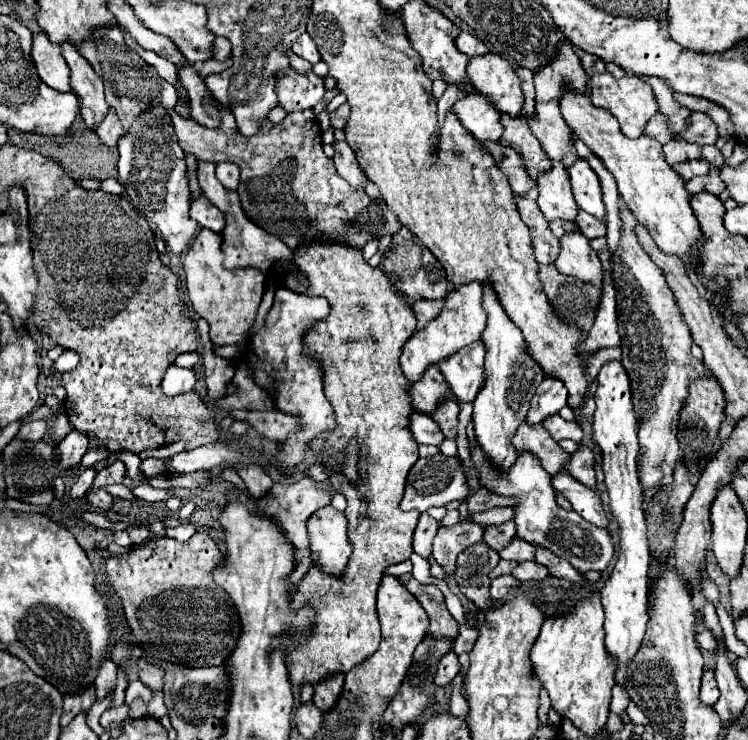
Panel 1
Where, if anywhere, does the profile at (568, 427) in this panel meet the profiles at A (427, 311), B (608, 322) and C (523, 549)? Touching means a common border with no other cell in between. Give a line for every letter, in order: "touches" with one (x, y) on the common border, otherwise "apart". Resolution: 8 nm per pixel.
A: apart
B: apart
C: apart

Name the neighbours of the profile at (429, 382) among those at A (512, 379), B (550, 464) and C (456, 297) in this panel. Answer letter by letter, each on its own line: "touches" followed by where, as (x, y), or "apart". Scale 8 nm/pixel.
A: apart
B: apart
C: touches (423, 373)

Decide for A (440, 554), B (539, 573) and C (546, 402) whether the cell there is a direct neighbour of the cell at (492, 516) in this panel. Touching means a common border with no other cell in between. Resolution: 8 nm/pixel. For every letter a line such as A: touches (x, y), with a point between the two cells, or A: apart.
A: touches (476, 523)
B: apart
C: apart

